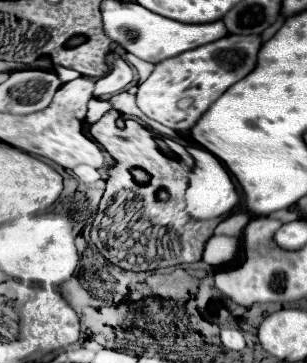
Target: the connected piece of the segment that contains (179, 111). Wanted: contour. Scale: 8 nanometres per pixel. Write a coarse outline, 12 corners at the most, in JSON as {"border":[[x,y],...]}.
{"border":[[229,34],[155,64],[139,110],[175,132],[257,62],[259,36]]}

